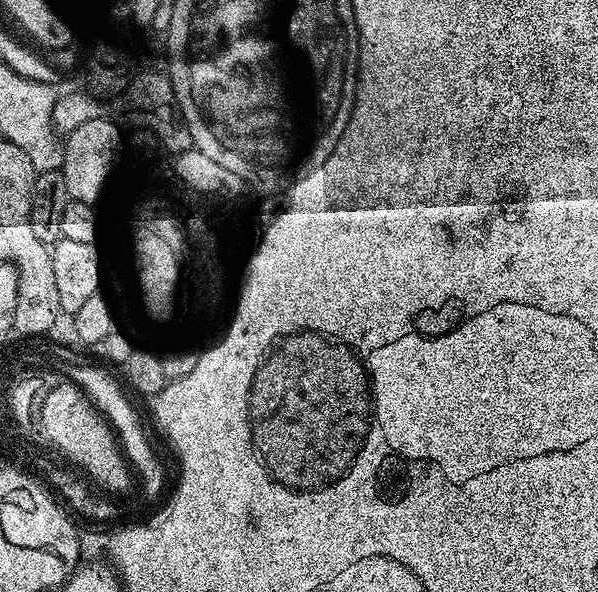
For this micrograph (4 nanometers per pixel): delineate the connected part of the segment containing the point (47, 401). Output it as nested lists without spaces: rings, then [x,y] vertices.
[[[71,382],[63,383],[55,383],[49,389],[47,398],[44,399],[42,424],[45,434],[48,434],[50,444],[54,448],[61,445],[67,452],[70,452],[71,456],[79,460],[79,463],[84,466],[82,472],[87,477],[90,475],[98,483],[96,485],[106,490],[124,490],[126,476],[132,471],[132,468],[124,455],[123,449],[120,447],[119,437],[108,423],[106,417],[95,408],[93,400],[81,388],[78,388],[77,385]]]

